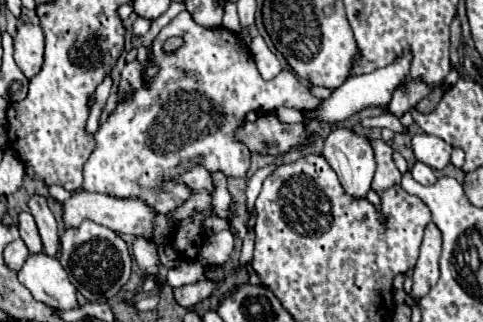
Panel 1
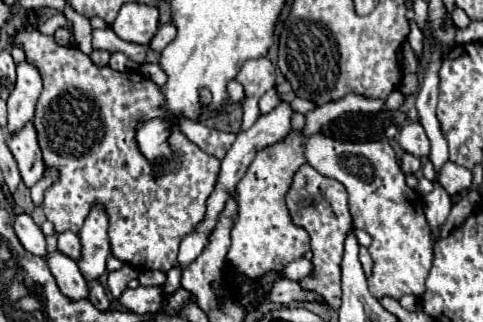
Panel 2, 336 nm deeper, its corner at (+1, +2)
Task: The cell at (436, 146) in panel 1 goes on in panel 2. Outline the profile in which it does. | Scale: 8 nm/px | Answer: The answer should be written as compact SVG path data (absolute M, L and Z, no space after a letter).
M411 122L409 126L403 126L399 132L399 144L405 152L423 158L429 156L429 138L419 122Z

